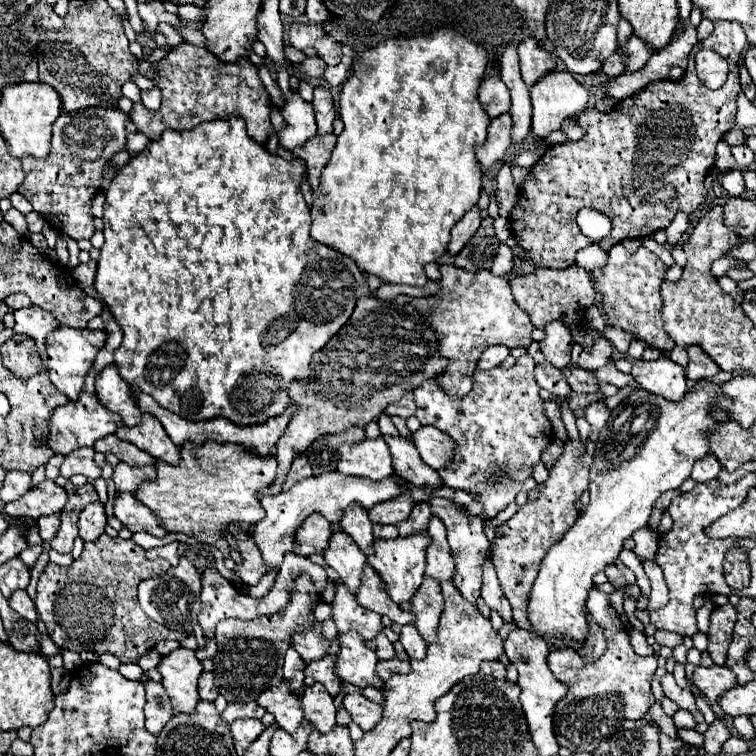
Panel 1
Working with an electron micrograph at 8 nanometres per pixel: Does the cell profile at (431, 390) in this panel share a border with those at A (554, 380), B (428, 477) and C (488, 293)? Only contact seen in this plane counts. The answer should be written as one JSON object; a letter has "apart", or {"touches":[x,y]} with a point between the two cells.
{"A":{"touches":[534,370]},"B":{"touches":[440,477]},"C":{"touches":[456,396]}}

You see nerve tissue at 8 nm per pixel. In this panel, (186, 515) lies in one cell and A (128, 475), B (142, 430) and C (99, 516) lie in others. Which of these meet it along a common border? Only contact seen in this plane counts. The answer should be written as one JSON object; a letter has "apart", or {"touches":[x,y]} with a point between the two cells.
{"A":{"touches":[149,481]},"B":{"touches":[172,464]},"C":"apart"}

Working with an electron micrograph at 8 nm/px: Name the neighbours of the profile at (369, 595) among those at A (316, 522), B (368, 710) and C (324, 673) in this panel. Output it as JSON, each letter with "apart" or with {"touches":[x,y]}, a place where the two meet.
{"A":"apart","B":"apart","C":"apart"}

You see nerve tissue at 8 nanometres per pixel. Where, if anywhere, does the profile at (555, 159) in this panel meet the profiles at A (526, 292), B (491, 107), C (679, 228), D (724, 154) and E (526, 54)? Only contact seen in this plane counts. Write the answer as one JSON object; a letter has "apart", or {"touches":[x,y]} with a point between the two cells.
{"A":{"touches":[553,267]},"B":"apart","C":{"touches":[676,213]},"D":{"touches":[715,150]},"E":"apart"}

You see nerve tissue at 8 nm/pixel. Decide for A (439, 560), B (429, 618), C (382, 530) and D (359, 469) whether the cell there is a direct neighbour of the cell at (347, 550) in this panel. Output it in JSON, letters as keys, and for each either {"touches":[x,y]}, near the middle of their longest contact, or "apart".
{"A":"apart","B":"apart","C":"apart","D":"apart"}

